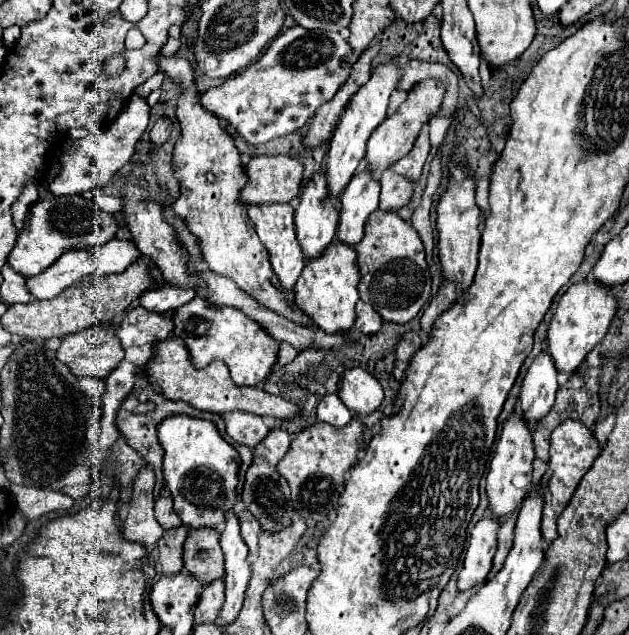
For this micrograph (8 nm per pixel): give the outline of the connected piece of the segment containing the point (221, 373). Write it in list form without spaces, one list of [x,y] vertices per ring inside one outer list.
[[[176,336],[156,342],[148,364],[140,372],[146,374],[148,378],[152,376],[156,380],[164,398],[184,400],[190,406],[204,410],[204,412],[224,414],[224,412],[232,412],[232,410],[244,410],[250,414],[274,416],[274,418],[294,418],[296,416],[296,406],[292,406],[292,402],[284,402],[284,398],[272,396],[272,394],[264,392],[262,388],[236,386],[228,374],[228,366],[222,360],[210,362],[206,368],[196,368],[190,360],[186,344]]]

